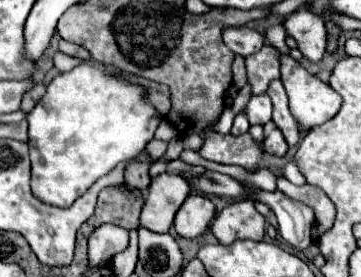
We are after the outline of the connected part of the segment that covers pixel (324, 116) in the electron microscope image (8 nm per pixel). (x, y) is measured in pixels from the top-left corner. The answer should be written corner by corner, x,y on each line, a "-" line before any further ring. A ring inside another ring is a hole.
288,54
282,56
282,84
290,98
292,116
306,130
328,122
340,110
342,98

